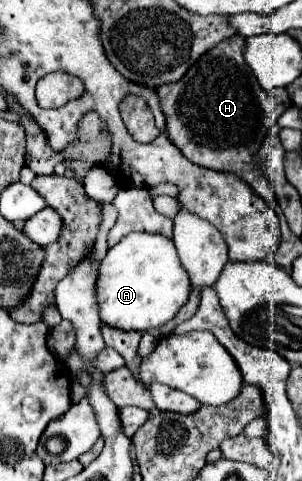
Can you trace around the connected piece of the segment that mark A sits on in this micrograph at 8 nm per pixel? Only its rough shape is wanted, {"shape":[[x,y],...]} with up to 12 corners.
{"shape":[[130,233],[100,265],[100,321],[162,327],[188,301],[174,241]]}

